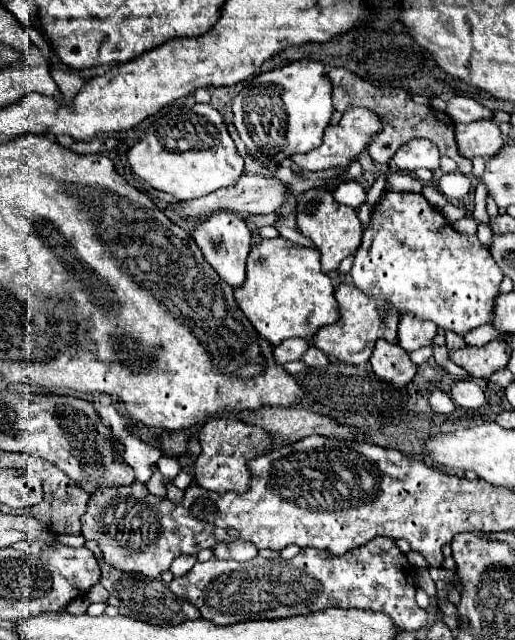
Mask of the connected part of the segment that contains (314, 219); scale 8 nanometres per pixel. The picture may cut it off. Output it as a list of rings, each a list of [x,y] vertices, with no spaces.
[[[315,188],[315,190],[307,190],[299,196],[299,202],[297,202],[297,228],[321,252],[321,270],[325,274],[337,270],[341,260],[355,254],[355,250],[361,246],[363,228],[361,228],[361,220],[357,218],[357,212],[351,206],[337,204],[329,190]]]

